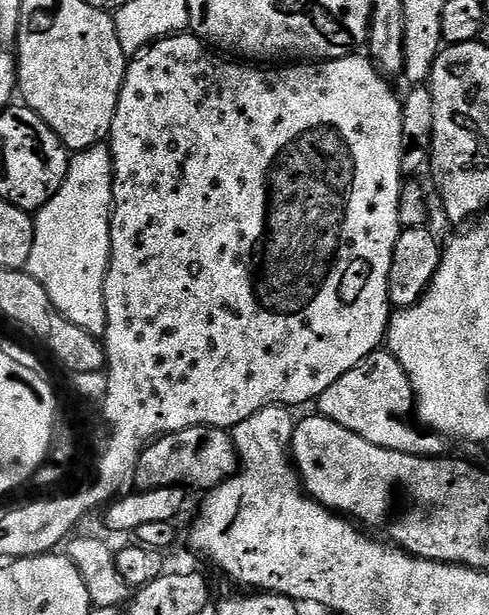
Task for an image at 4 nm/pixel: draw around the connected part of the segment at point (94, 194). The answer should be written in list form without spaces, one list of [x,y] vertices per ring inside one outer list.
[[[105,143],[92,146],[83,152],[71,155],[68,174],[58,193],[38,209],[34,216],[34,241],[32,254],[26,268],[52,298],[52,306],[64,314],[68,322],[88,330],[99,338],[106,335],[106,307],[104,306],[104,282],[110,268],[110,210],[114,207],[114,159]]]

